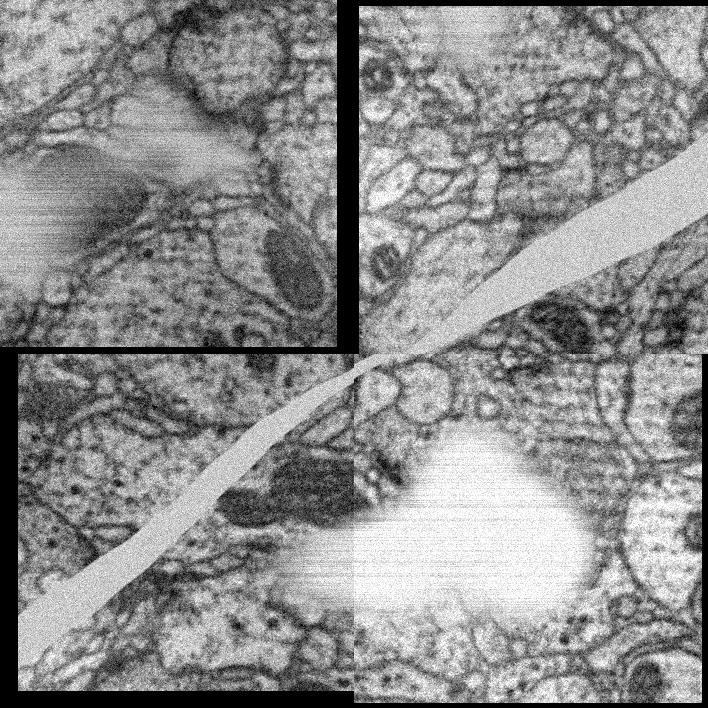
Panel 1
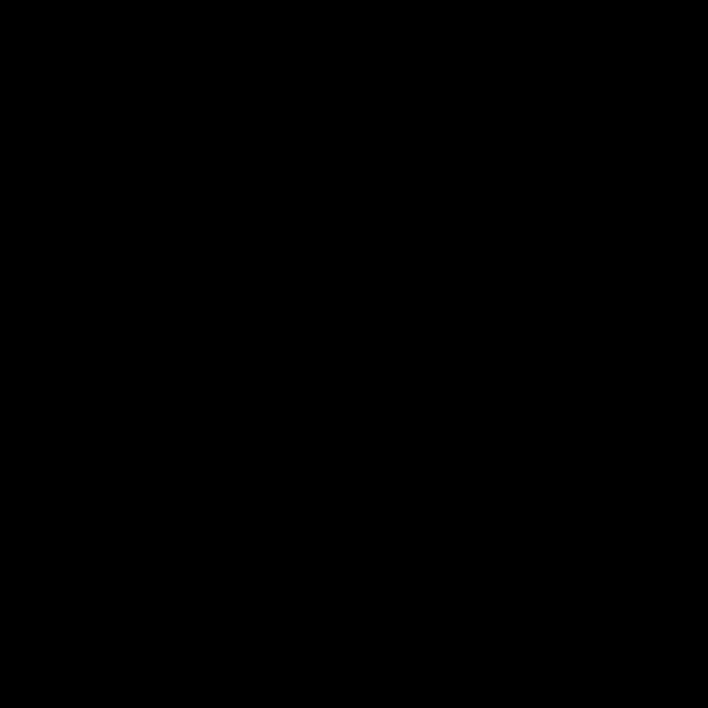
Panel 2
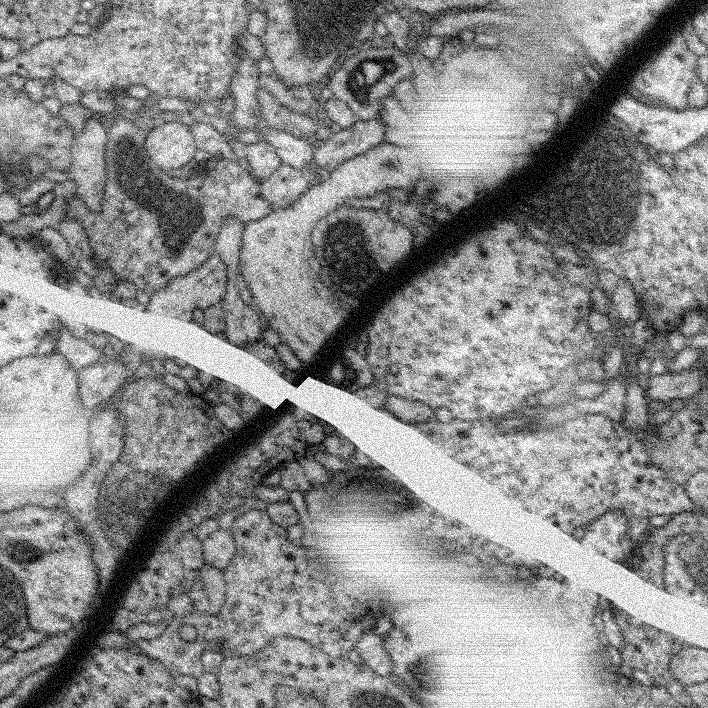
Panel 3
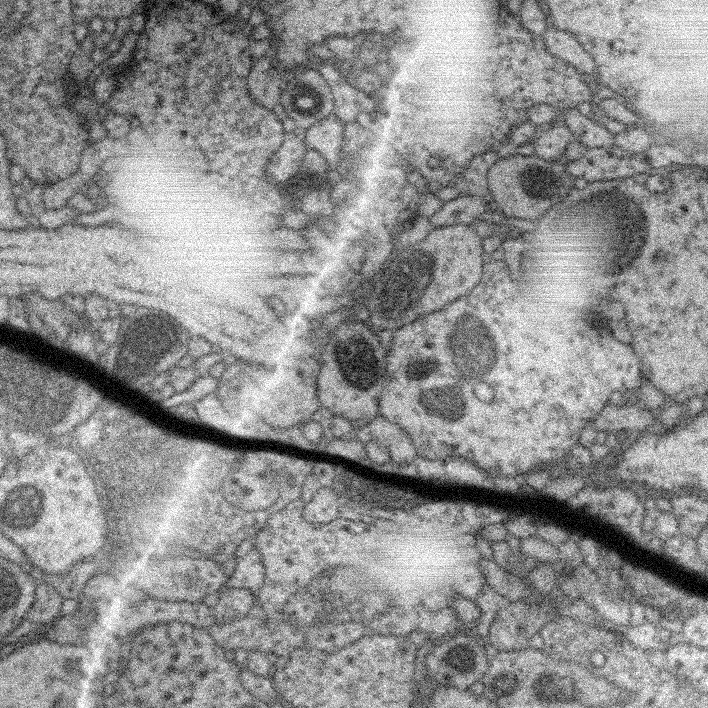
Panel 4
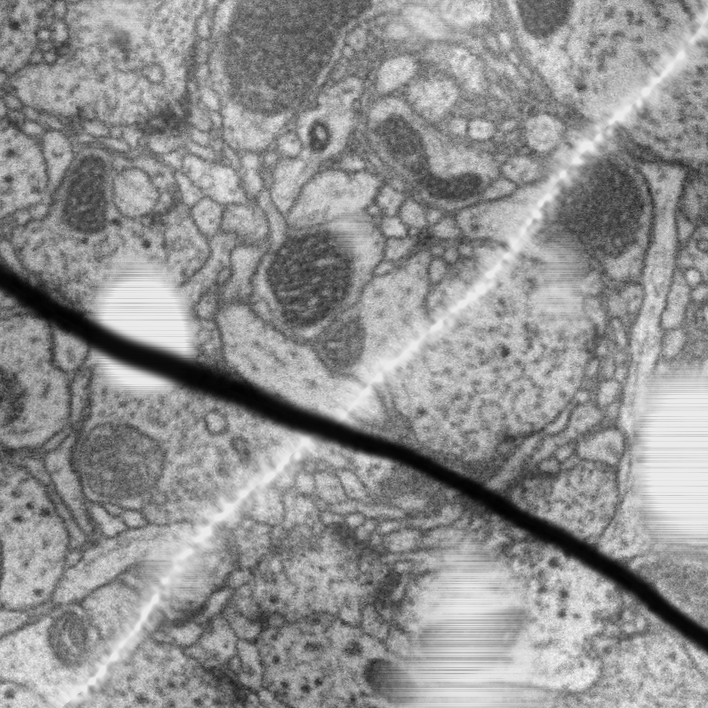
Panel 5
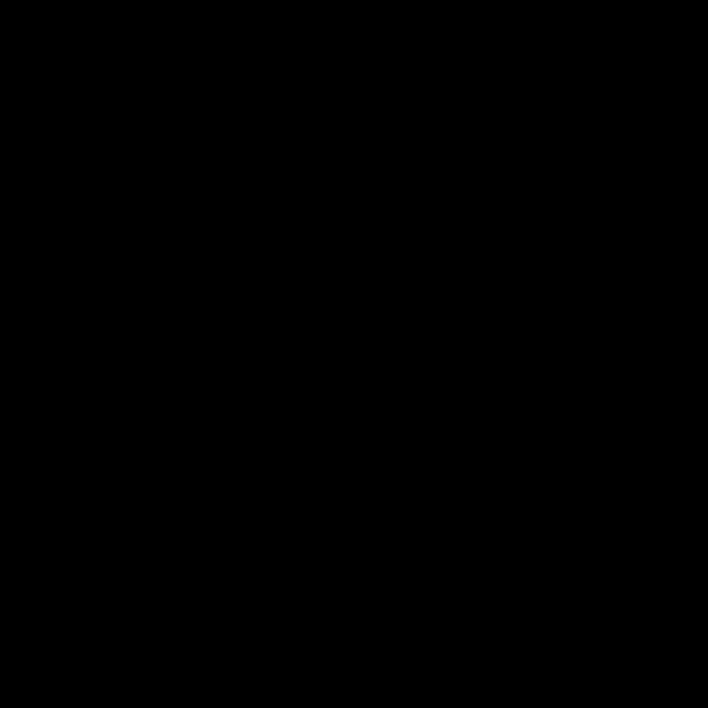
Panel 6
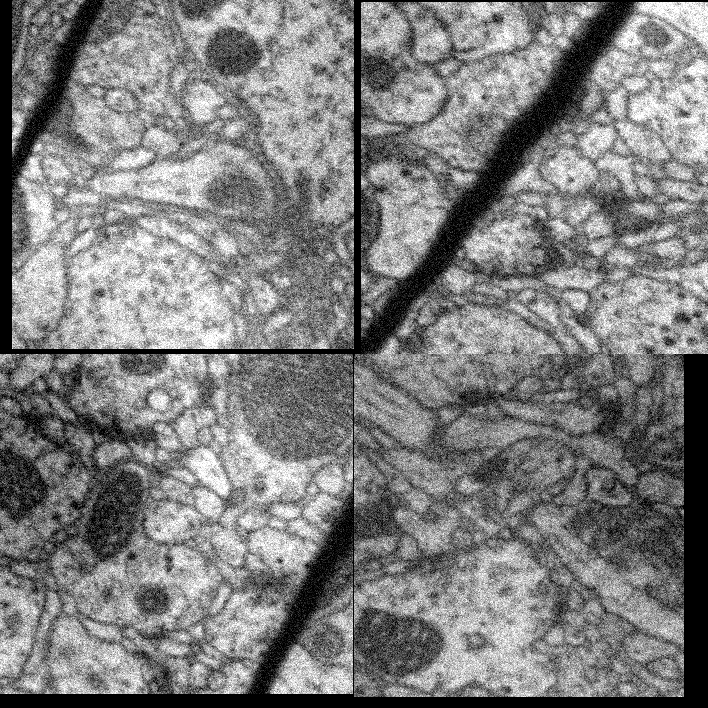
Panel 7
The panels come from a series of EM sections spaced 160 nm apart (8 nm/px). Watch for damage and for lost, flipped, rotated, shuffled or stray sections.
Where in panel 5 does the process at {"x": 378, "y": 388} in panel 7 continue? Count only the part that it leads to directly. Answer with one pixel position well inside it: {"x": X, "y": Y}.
{"x": 294, "y": 387}

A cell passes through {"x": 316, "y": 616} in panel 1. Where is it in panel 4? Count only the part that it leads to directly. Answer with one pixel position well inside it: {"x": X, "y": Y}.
{"x": 466, "y": 578}

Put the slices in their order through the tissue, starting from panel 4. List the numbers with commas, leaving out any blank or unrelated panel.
4, 1, 3, 5, 7

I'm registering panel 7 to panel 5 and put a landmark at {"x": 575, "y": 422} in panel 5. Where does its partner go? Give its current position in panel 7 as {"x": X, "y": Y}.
{"x": 542, "y": 394}

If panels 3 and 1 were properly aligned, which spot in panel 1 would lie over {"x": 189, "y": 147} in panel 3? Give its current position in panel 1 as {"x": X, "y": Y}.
{"x": 527, "y": 148}

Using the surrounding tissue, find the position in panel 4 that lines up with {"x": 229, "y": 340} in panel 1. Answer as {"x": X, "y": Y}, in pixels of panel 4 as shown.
{"x": 453, "y": 362}

